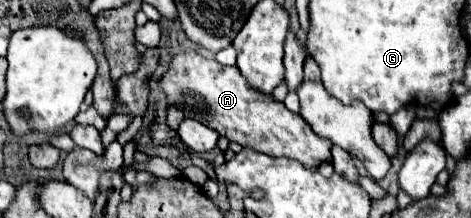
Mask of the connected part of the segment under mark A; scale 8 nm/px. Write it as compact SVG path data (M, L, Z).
M194 52L178 54L172 58L170 70L162 76L160 88L166 92L172 106L184 110L186 118L194 118L214 128L230 142L236 142L244 148L254 148L268 156L286 156L298 160L308 170L318 170L320 164L332 162L330 150L334 144L314 136L300 114L290 112L272 96L264 96L262 92L250 88L236 66L220 66L216 60L208 60Z

